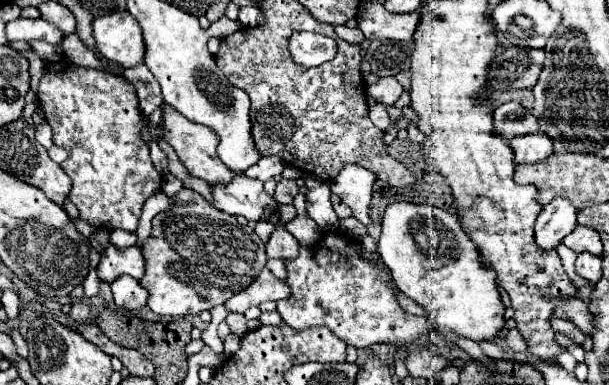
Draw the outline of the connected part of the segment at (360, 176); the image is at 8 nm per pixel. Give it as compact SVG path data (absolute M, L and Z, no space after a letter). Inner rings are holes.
M344 167L334 181L330 181L330 191L338 195L350 209L352 215L362 223L370 225L368 205L372 199L372 187L378 177L370 169L348 169Z

